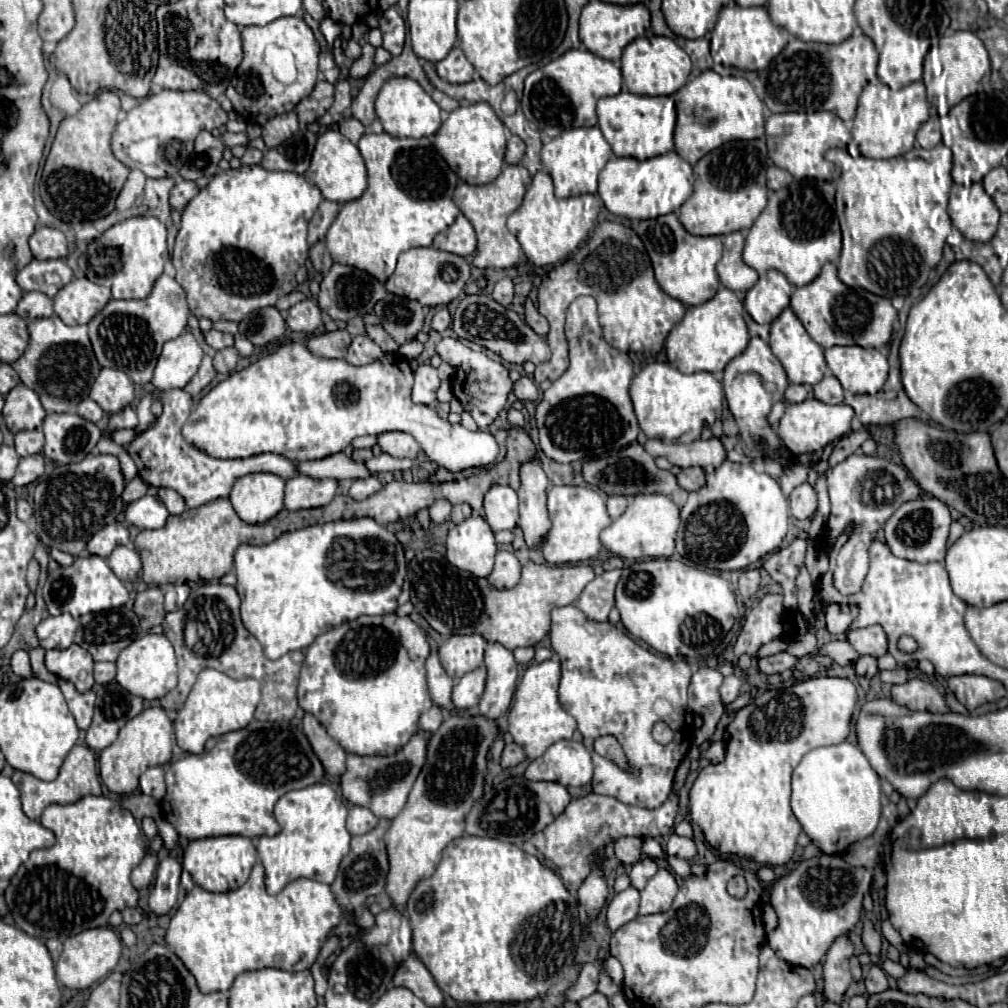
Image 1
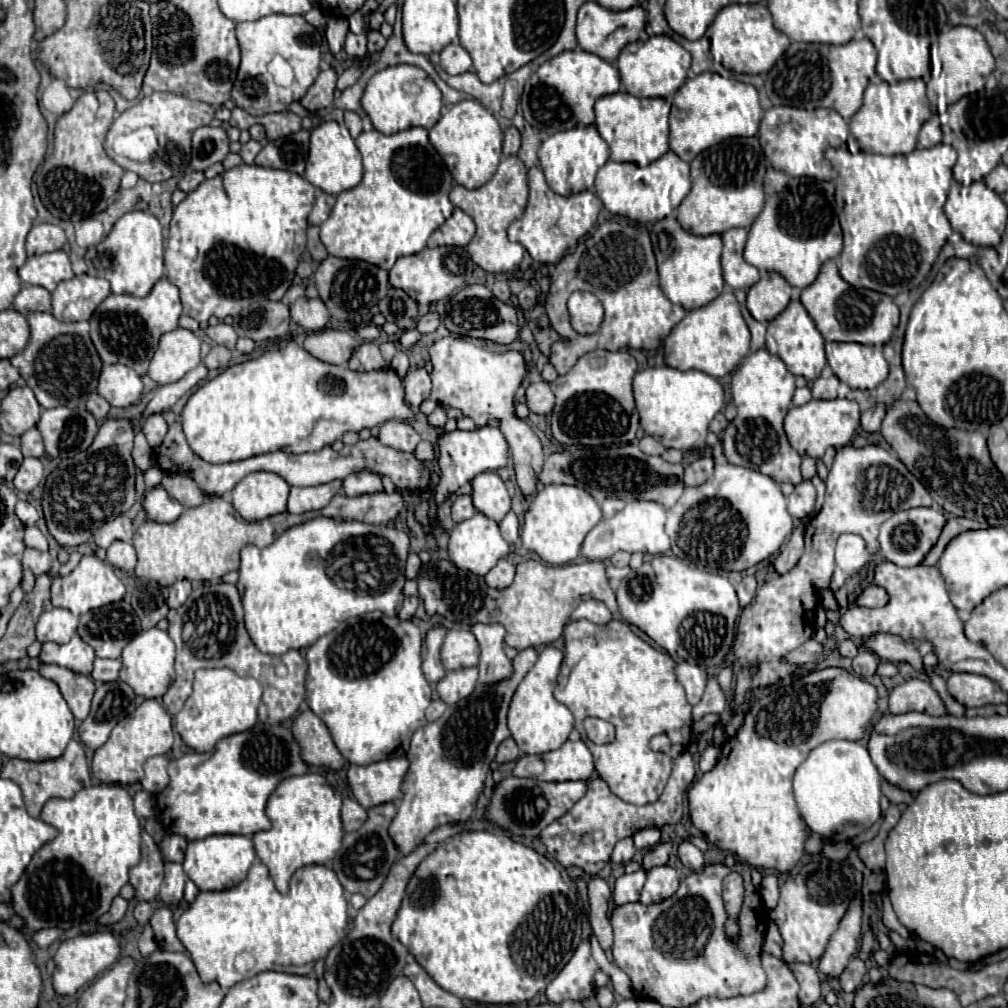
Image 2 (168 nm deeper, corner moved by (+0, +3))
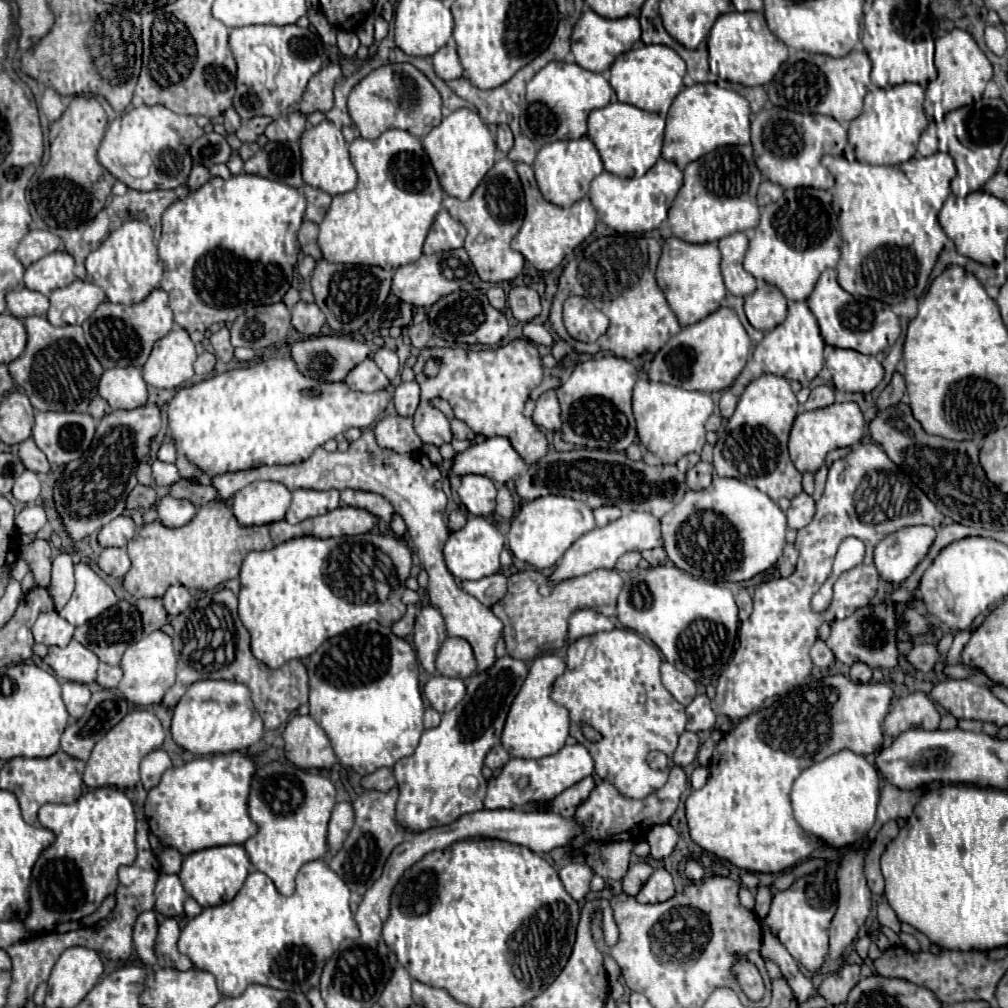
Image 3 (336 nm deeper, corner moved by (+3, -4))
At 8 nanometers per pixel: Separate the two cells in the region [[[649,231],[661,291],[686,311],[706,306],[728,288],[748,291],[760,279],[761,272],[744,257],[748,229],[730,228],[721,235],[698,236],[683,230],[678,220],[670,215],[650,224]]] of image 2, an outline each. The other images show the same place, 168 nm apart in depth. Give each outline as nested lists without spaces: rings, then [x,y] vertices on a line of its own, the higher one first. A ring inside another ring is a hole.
[[[672,215],[650,224],[654,254],[661,291],[686,311],[696,310],[718,298],[727,285],[723,279],[721,255],[723,242],[720,234],[698,236],[689,234]]]
[[[730,228],[720,236],[723,242],[722,272],[727,288],[748,291],[748,288],[758,282],[761,273],[755,266],[745,261],[744,249],[748,238],[748,229]]]

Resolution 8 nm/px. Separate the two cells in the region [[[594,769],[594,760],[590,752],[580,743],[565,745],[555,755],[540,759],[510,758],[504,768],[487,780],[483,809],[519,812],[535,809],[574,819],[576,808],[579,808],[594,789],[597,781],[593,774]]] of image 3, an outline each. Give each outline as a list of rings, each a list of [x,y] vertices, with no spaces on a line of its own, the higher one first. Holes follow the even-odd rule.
[[[580,743],[572,746],[565,745],[555,755],[540,759],[510,758],[504,768],[487,780],[487,795],[483,802],[483,809],[529,812],[534,809],[535,802],[552,800],[585,777],[594,776],[594,769],[594,760],[590,752]]]
[[[594,776],[585,777],[585,779],[582,779],[579,783],[568,787],[563,793],[559,793],[556,797],[552,798],[552,800],[535,802],[534,809],[560,814],[561,817],[574,819],[576,808],[579,808],[580,804],[590,795],[596,781],[597,779]]]

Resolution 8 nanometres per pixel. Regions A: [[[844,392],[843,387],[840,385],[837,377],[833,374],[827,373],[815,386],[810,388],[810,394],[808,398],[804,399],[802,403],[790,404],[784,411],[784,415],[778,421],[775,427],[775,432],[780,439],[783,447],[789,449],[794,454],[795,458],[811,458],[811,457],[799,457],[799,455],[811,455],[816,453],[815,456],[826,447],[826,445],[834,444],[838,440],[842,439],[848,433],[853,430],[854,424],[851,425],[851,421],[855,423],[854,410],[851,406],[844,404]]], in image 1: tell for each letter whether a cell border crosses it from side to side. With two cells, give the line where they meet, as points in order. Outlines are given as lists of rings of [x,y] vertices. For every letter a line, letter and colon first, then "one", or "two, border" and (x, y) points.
A: two, border (809, 394), (828, 404), (843, 403)

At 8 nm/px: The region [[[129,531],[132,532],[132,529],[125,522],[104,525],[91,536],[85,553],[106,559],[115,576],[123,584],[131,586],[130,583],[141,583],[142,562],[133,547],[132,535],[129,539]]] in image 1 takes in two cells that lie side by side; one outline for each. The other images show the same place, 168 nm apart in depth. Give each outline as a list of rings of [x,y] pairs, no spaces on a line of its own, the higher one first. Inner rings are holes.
[[[114,522],[104,525],[99,529],[98,533],[91,536],[91,540],[87,543],[85,553],[99,557],[109,557],[115,547],[119,545],[133,545],[132,535],[129,539],[129,531],[131,527],[126,526],[125,522]]]
[[[133,545],[115,547],[109,557],[106,557],[108,565],[123,584],[131,586],[130,583],[141,583],[142,573],[141,556]]]

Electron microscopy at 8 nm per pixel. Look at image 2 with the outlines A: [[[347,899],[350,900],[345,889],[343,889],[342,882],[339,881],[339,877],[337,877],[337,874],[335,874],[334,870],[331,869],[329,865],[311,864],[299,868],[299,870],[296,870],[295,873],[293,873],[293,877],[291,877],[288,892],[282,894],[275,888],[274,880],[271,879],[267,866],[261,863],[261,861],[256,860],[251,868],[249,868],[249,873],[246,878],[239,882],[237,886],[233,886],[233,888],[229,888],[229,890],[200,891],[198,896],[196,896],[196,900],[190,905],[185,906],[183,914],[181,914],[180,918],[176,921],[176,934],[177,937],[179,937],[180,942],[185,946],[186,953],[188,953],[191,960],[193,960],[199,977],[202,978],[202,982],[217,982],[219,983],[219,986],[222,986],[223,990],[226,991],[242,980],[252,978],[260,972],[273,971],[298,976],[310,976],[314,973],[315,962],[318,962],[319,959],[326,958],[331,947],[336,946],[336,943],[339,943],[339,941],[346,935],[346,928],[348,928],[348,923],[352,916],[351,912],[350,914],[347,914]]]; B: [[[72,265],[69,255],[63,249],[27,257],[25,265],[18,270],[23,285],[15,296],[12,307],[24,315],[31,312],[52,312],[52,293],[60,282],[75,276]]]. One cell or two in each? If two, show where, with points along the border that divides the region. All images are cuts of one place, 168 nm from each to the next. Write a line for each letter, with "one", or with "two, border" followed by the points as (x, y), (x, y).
A: one
B: two, border (23, 284), (42, 285), (51, 293)

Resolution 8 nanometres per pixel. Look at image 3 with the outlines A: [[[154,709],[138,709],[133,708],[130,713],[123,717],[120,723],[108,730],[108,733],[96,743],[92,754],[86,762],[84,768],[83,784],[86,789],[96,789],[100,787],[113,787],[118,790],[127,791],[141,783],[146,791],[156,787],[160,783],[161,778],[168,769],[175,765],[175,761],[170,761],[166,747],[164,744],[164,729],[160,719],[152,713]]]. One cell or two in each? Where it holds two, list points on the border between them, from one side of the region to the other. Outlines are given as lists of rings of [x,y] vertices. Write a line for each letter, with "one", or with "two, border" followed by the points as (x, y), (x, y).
A: two, border (164, 747), (152, 750), (139, 763), (138, 773), (140, 782)

